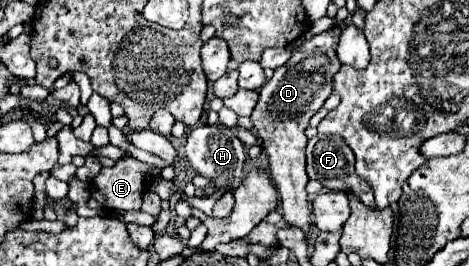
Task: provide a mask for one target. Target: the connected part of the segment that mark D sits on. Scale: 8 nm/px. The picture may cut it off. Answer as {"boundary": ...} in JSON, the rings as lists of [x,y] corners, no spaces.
{"boundary":[[[335,25],[309,39],[301,35],[297,39],[299,45],[291,51],[289,61],[277,67],[273,77],[259,89],[259,101],[251,113],[255,129],[263,139],[263,151],[267,155],[271,181],[281,195],[283,217],[291,227],[299,227],[301,231],[305,231],[307,237],[311,237],[311,211],[305,191],[305,185],[309,181],[305,171],[305,129],[309,125],[309,119],[321,109],[321,105],[333,91],[331,81],[341,67],[337,57],[341,31],[343,27]]]}

